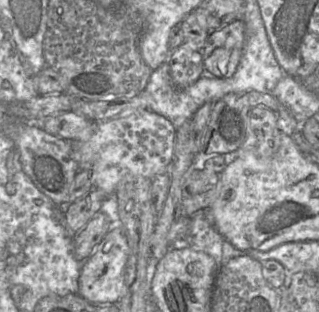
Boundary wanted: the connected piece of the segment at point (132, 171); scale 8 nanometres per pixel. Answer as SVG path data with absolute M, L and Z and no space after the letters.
M149 109L136 110L132 114L95 123L94 131L85 141L71 142L75 145L75 160L81 169L92 171L92 188L101 190L105 196L110 196L117 185L125 178L153 179L158 174L168 172L172 161L176 128L165 116Z

